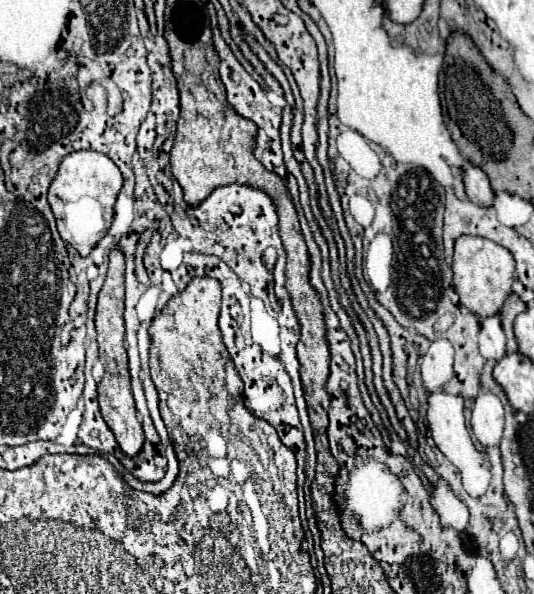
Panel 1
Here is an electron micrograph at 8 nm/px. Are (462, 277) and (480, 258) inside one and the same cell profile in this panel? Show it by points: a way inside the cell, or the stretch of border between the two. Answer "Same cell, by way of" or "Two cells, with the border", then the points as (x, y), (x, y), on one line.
Same cell, by way of (469, 266)

